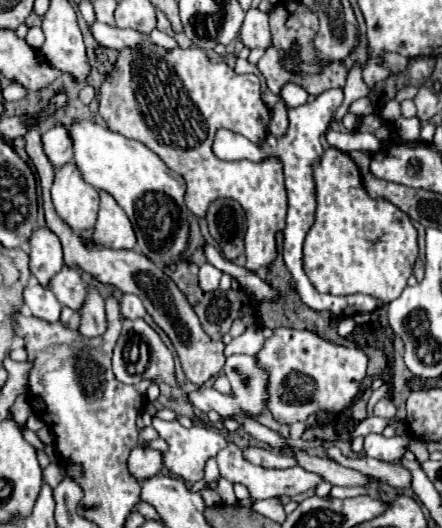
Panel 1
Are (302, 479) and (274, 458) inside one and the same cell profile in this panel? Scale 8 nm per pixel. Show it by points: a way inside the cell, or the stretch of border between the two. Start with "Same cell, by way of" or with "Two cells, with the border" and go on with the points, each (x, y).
Two cells, with the border (241, 446), (241, 455), (244, 455), (246, 460), (249, 460), (256, 466), (263, 466), (269, 469), (286, 469), (299, 465)

